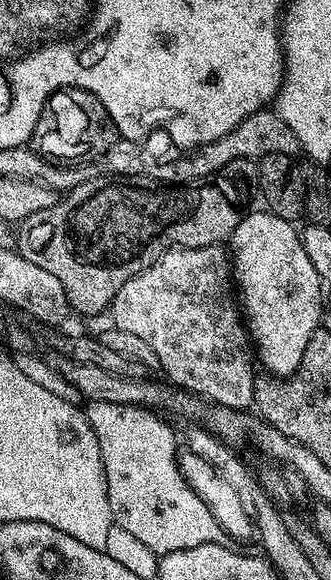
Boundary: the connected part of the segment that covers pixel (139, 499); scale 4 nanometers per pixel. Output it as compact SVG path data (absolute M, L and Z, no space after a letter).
M94 400L87 407L86 415L98 438L102 454L112 518L122 530L134 534L143 546L157 554L186 550L203 544L225 543L223 526L216 521L215 514L204 505L203 498L184 481L184 476L176 465L176 436L166 421L159 420L155 411L138 404Z

